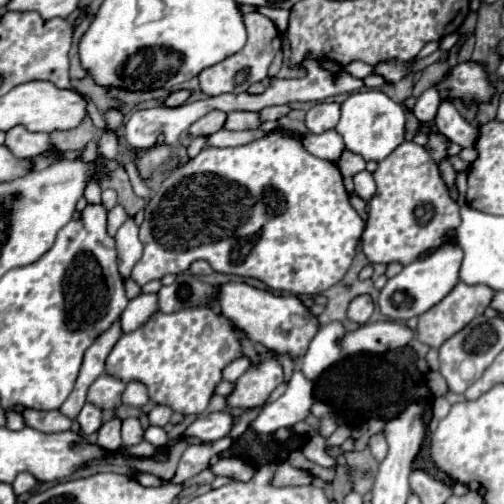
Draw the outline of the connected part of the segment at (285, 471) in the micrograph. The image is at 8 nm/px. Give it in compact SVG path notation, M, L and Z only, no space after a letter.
M288 463L278 465L278 471L274 475L274 485L284 487L284 485L310 485L316 479L316 475L308 469L296 469Z

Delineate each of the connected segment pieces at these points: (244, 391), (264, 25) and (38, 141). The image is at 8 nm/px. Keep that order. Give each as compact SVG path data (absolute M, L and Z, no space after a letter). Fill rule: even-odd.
M276 359L252 363L244 375L234 381L234 389L226 395L228 407L260 407L270 393L284 381L282 365Z
M248 13L244 17L244 25L248 31L248 41L246 45L234 53L232 57L204 69L198 79L200 79L200 87L202 93L206 93L208 97L212 95L220 95L220 93L242 93L246 91L252 83L262 81L268 75L268 67L272 63L272 59L276 57L278 49L280 49L280 33L276 29L276 25L262 13Z
M16 125L16 129L10 129L6 133L4 145L20 159L24 159L24 157L34 159L52 147L48 133L32 133L32 131L24 129L24 125Z

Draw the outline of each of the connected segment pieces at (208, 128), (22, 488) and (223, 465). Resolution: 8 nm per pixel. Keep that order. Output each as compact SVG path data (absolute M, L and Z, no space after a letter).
M212 111L208 115L204 115L202 119L198 119L194 125L190 125L188 129L188 135L194 137L194 135L212 135L216 131L220 131L224 127L224 121L226 121L226 113L220 113L220 111Z
M20 473L16 479L14 479L14 483L12 483L12 487L14 487L14 493L16 495L22 495L22 493L28 493L28 491L32 491L34 487L36 487L36 477L32 477L32 473Z
M220 459L220 461L212 467L212 471L216 473L216 476L226 476L237 481L249 481L256 470L245 461L243 461L242 470L241 459Z

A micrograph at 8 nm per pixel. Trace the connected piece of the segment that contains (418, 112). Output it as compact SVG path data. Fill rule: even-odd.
M430 87L418 97L418 101L414 105L414 115L420 123L430 123L436 119L438 107L440 107L440 95L434 87Z

